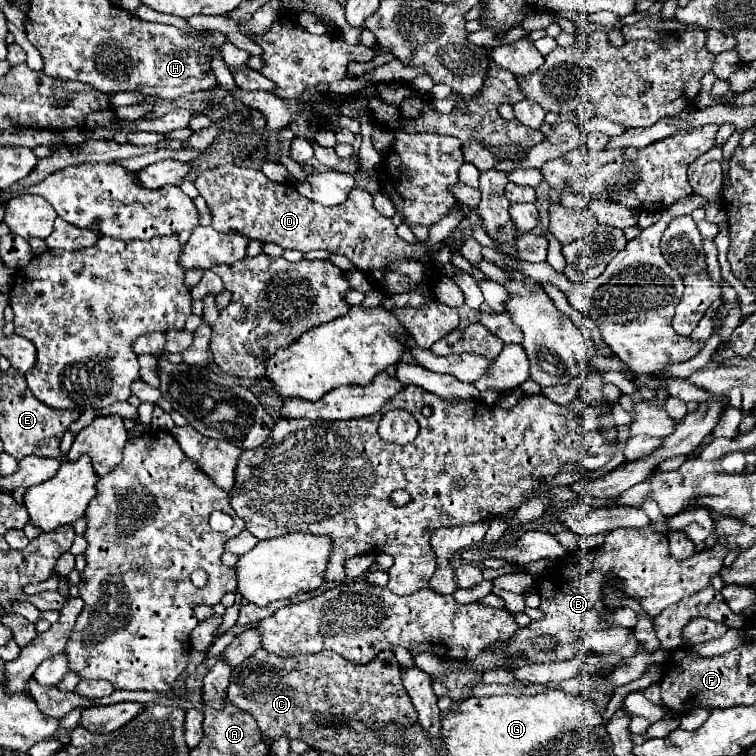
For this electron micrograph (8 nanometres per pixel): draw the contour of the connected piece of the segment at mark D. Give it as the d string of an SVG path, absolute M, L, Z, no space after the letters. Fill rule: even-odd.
M224 164L216 170L202 172L194 180L194 186L212 212L212 228L224 234L236 232L250 240L274 242L282 248L292 248L298 252L328 250L342 254L354 264L356 270L368 274L376 288L388 296L418 288L428 290L432 284L432 256L444 244L426 246L424 242L410 244L402 240L392 220L374 208L372 196L364 188L354 186L346 202L328 208L300 196L292 184L276 184L260 170L236 164Z

